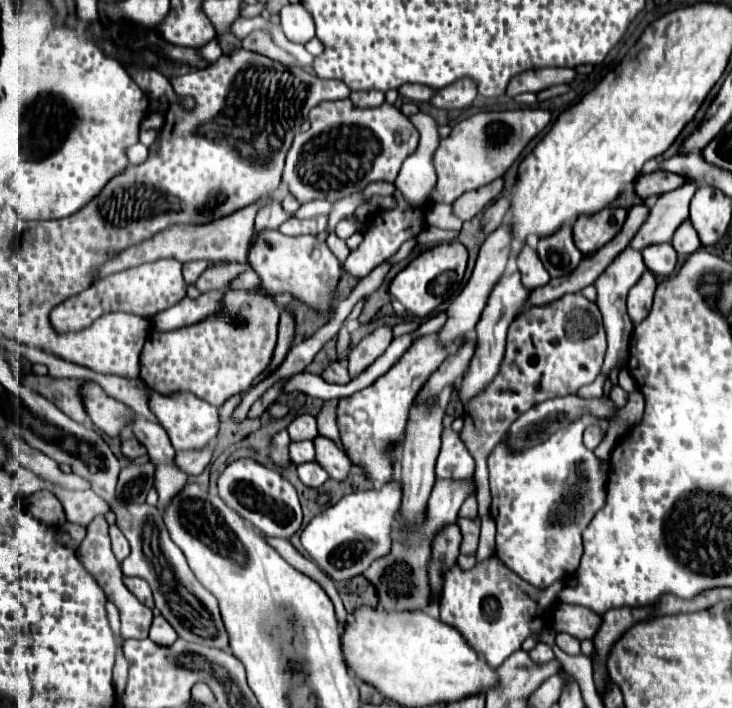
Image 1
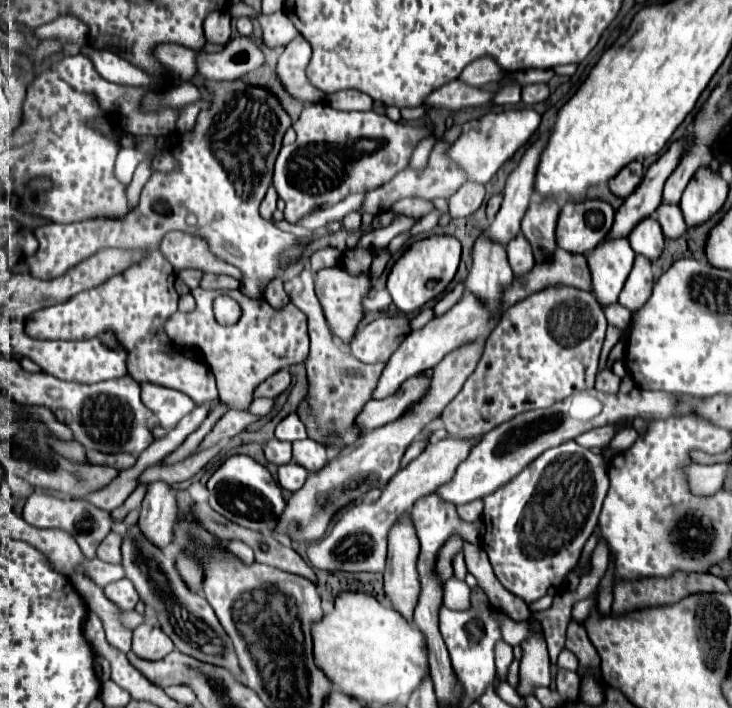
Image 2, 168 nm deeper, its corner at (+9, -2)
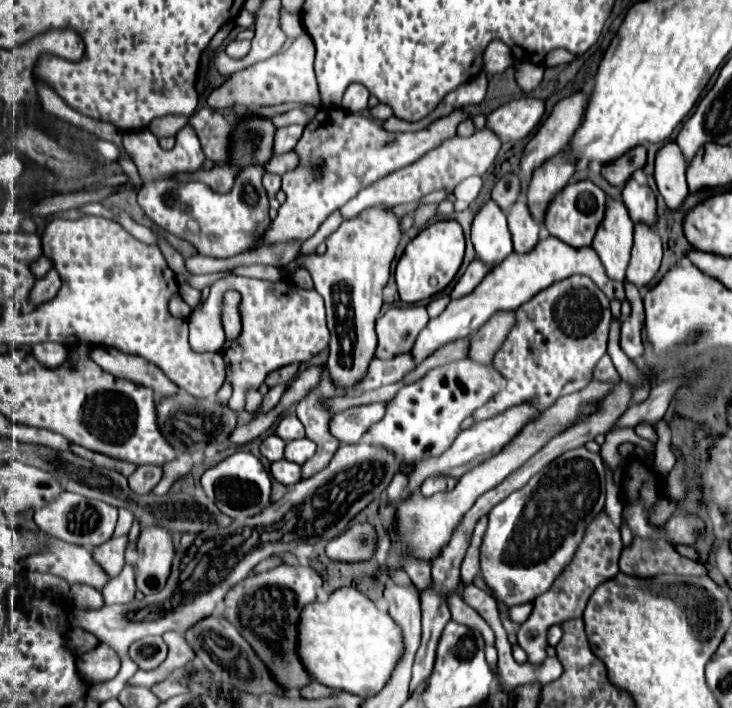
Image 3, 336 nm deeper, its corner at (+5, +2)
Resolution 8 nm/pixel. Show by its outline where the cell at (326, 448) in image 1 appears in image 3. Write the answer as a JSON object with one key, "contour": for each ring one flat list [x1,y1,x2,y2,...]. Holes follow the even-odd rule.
{"contour":[[296,439,292,443,286,443,286,449,284,449,284,457,292,463,298,463,298,465,304,465,316,451,316,445,310,441,310,439]]}

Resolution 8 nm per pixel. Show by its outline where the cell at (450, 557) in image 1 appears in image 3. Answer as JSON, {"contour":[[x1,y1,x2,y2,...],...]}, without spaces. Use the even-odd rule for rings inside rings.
{"contour":[[436,475,436,477,428,477,428,479,422,483,420,491,430,497,430,495,434,495,434,493,438,493,438,491,452,489,454,485,456,485,456,479,452,479,452,477,448,477,448,475]]}

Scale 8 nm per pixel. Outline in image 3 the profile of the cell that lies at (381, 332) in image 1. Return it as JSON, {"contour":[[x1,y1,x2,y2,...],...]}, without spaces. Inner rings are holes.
{"contour":[[424,305,392,307,376,319,378,333,378,359,392,359,412,349,418,333,426,327,428,313]]}

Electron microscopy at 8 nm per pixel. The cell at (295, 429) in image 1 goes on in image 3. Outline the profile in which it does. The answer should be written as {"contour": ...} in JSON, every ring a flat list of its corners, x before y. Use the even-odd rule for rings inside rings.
{"contour":[[286,415,280,419,278,423,278,429,276,429,276,435,284,441,294,441,294,439,302,439,304,437,304,427,300,423,298,417,294,415]]}

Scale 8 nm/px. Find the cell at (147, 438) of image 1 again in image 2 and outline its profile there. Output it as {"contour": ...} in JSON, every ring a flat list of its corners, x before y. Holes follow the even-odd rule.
{"contour":[[164,481,148,483,138,519,140,527,144,527,144,535,152,537,152,543,160,543,160,547,166,547,172,541,176,515,178,505,174,487]]}

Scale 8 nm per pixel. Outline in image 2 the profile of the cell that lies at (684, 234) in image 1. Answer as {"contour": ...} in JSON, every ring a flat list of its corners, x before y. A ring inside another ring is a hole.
{"contour":[[658,207,658,223,664,231,666,239,678,239,686,233,686,223,682,219,680,207]]}

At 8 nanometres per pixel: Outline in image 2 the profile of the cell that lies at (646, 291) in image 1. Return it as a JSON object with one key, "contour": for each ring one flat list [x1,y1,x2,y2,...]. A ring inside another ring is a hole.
{"contour":[[636,255,634,261,634,269,624,285,624,291,620,293,620,305,624,305,628,311,636,313,650,297,652,293,652,265,648,263,648,259,640,259,640,255]]}

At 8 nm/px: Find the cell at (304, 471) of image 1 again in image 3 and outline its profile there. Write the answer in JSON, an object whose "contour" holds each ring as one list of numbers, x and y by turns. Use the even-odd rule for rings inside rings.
{"contour":[[274,461,270,465,270,473,276,481,284,483,284,485,292,485,292,483,298,483,300,481,300,465,298,463,292,463,292,461]]}

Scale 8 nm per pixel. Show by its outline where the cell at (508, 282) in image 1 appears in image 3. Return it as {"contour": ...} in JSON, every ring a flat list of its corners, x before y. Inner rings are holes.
{"contour":[[488,201,472,221,472,243,478,259,498,265,512,253,512,239,506,215,494,201]]}

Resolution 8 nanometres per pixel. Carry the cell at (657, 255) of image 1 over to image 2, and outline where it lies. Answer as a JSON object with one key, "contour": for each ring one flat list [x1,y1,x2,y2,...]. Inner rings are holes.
{"contour":[[646,219,644,223,640,223,640,227,636,227,636,231,632,231,628,241,630,241,634,253,644,255,650,263,656,263,664,249,664,235,662,235,656,219]]}

